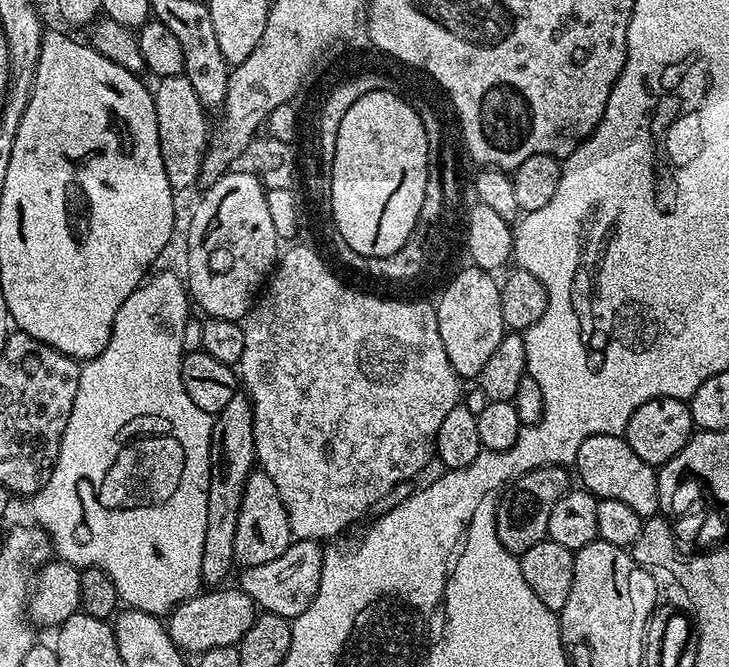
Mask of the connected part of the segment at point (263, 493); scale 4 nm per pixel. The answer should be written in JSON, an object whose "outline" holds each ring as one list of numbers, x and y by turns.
{"outline":[[253,470,244,483,242,506,238,510,238,530,234,534,237,561,249,568,262,566,262,562,274,562,274,558,286,551,293,539,286,506,282,498,278,498,278,486,274,486,264,472]]}

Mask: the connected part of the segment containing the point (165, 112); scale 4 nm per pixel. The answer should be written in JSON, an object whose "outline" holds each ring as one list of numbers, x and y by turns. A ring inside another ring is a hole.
{"outline":[[166,76,157,84,160,85,154,88,154,99,162,166,166,168,166,178,170,180,173,190,188,188,197,183,204,151,208,149,210,124,204,121,206,109,187,76]]}

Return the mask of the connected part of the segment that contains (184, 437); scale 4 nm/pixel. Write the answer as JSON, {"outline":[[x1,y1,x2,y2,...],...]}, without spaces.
{"outline":[[160,272,156,277,145,279,144,283,139,288,135,288,130,294,130,298,126,298,126,302,122,302,122,306,118,310,118,314,114,318,114,326,110,338,106,342,106,346,97,356,93,356,91,360,87,361,80,369,80,381,78,382,78,394,74,398,74,406,70,410,70,418,66,422,66,430,62,434,62,442,58,450,58,458,56,464,52,468,50,478,42,486,42,490,38,490,36,495,31,497,30,504,32,504,32,512,36,515,35,523,43,528,47,533,49,540,52,541,52,546,55,555,59,559,67,560,70,564,75,564,77,568,83,570,85,568,100,568,109,576,110,582,114,584,117,590,119,599,123,601,128,608,137,608,143,612,149,612,151,616,158,616,161,618,167,617,176,605,184,600,189,600,191,596,197,595,201,591,202,581,200,575,202,574,202,542,206,542,206,506,208,505,208,474,210,471,210,457,212,454,212,425,214,423,213,413,206,410,198,410,198,406,194,406,194,402,190,398,190,394,186,394,186,386,182,386,182,366,180,363,184,361,186,355,184,347,182,346,182,334,186,330,186,322,190,319,190,312,188,312,188,304,190,308,190,293,186,287,185,281,180,280,172,272]]}

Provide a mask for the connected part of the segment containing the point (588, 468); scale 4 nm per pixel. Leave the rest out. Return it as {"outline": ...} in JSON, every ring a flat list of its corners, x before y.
{"outline":[[594,434,578,446,574,472,580,475,585,489,601,500,622,502,622,506,630,506,634,514,641,518,657,515,660,512,658,502,657,469,653,465,642,462,634,450,630,450,628,441,623,435]]}

